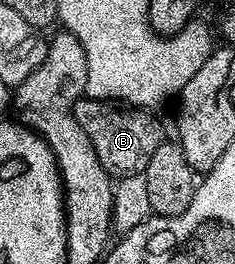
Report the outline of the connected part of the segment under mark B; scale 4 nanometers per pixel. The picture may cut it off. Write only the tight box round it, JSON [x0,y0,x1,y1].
[74,97,164,176]

